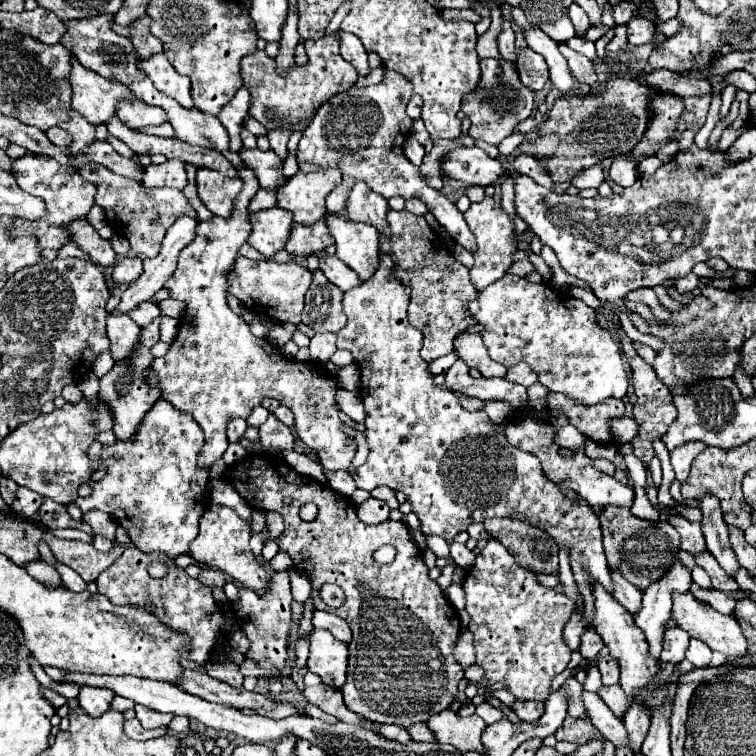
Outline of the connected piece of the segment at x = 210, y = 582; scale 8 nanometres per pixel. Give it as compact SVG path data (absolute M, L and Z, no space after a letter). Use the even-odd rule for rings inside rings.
M201 573L199 581L205 583L207 587L223 587L227 577L225 577L225 573Z

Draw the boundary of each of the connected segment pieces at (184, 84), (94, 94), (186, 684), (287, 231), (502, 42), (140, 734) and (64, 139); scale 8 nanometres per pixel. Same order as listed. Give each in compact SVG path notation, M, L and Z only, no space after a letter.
M157 53L157 55L141 61L141 69L149 75L149 79L155 83L155 87L159 91L163 91L165 95L173 97L183 107L193 107L189 79L183 77L183 75L179 75L173 69L173 65L165 57L165 53Z
M71 59L71 65L71 107L91 125L105 125L111 117L115 117L117 103L133 101L133 93L127 87L121 87L121 83L103 79L101 75L81 67L77 59Z
M185 669L185 679L181 681L179 687L183 687L183 691L189 691L205 701L213 701L219 705L235 707L235 709L249 707L255 713L261 713L261 715L273 717L273 719L283 719L283 717L299 713L291 703L279 703L279 701L267 699L261 693L245 691L243 687L237 689L237 687L231 687L223 681L217 681L205 673L189 671L189 669Z
M271 207L253 213L251 225L253 231L249 235L249 245L263 253L267 259L271 259L277 251L285 249L293 227L293 215L289 215L289 211L281 207Z
M503 17L503 27L497 35L497 47L499 47L499 53L503 59L509 59L509 61L517 59L517 55L515 55L515 33L511 29L509 17Z
M129 719L125 721L125 733L131 737L131 739L137 739L137 741L147 741L147 739L153 739L153 737L161 737L167 733L165 727L159 727L159 729L143 729L141 723L137 719Z
M51 127L45 135L47 135L47 139L49 139L53 145L57 145L57 147L67 147L67 145L69 145L69 133L63 131L61 127Z

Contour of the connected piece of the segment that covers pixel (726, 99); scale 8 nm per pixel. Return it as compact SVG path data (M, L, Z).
M725 85L723 91L721 91L721 99L723 99L723 105L721 105L721 111L719 111L719 119L725 119L729 115L729 109L731 109L731 103L735 99L735 91L737 87L731 87L731 85Z

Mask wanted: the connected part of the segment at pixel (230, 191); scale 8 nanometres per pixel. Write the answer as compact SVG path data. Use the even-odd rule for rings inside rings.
M197 169L197 191L201 203L219 217L229 217L235 209L235 197L241 193L243 181L229 179L213 169Z

